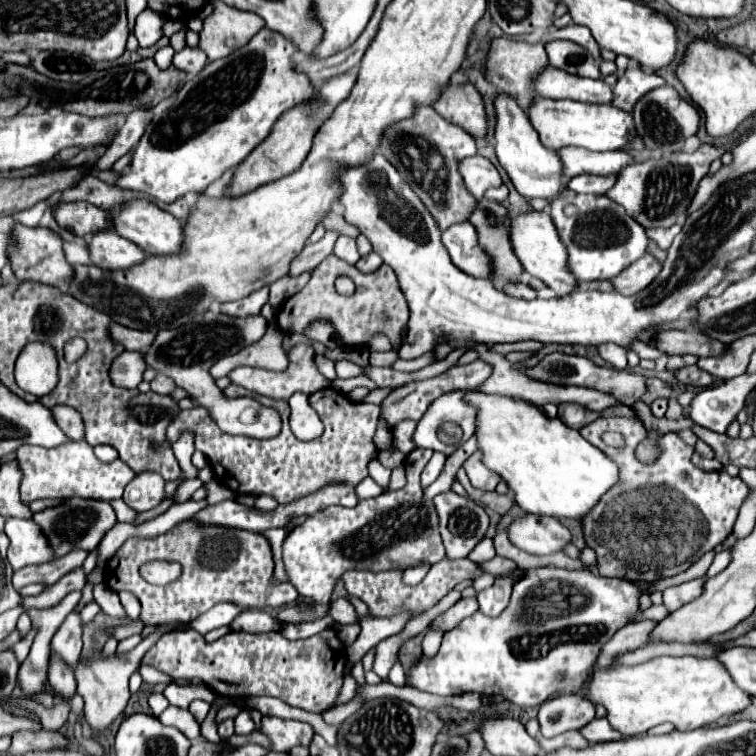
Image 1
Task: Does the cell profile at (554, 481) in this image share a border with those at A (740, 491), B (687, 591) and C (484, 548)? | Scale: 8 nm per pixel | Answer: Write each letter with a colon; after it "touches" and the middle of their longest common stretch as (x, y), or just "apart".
A: touches (610, 458)
B: apart
C: apart

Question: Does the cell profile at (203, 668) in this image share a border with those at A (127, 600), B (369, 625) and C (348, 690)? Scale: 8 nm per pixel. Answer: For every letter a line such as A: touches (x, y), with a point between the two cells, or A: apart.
A: apart
B: touches (346, 660)
C: touches (340, 688)

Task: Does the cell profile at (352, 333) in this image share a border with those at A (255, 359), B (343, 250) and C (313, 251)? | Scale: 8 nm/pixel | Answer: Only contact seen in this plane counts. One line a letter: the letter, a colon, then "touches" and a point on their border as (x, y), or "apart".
A: touches (278, 327)
B: touches (343, 260)
C: touches (322, 261)

